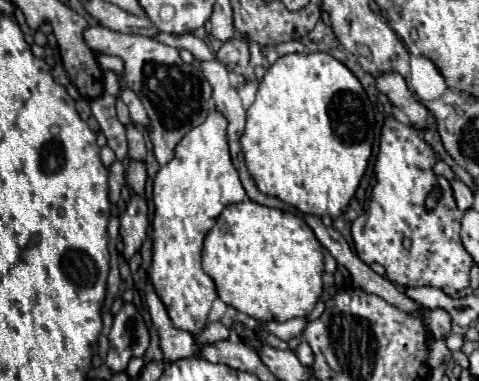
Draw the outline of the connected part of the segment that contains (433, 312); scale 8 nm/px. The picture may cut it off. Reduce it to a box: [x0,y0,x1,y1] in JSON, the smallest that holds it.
[428,309,450,337]

